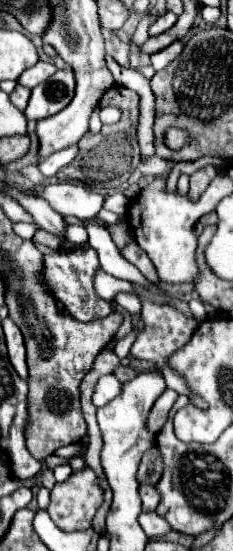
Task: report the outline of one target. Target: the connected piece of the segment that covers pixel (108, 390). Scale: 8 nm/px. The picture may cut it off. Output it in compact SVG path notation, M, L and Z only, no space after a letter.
M113 374L101 376L101 380L97 382L97 388L93 392L93 404L97 408L101 408L101 406L109 404L119 392L121 392L121 382Z

